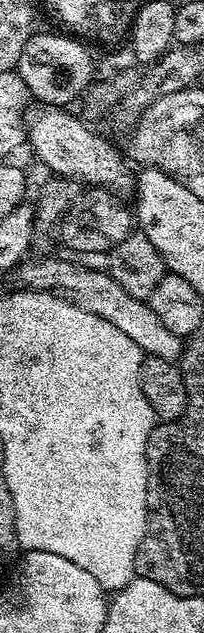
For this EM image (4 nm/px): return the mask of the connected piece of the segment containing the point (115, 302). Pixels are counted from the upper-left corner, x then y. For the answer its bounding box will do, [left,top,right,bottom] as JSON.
[16,258,183,362]

